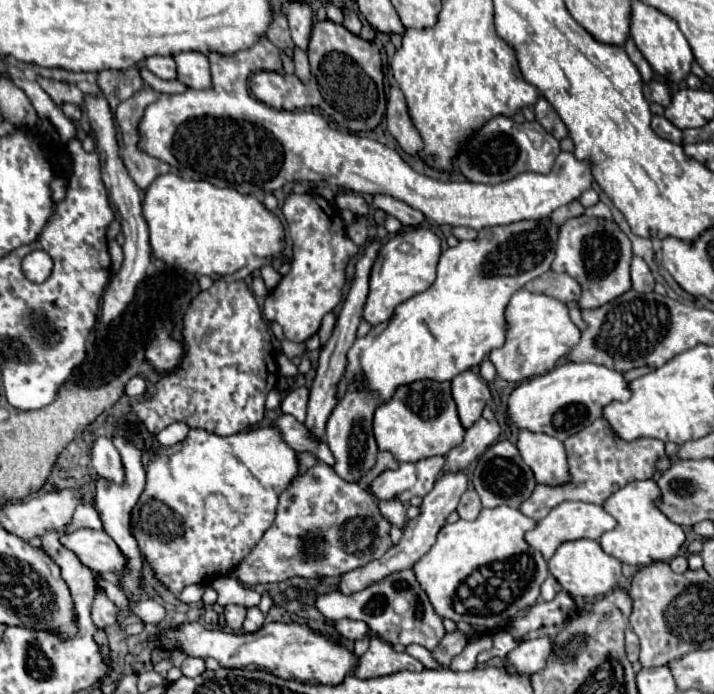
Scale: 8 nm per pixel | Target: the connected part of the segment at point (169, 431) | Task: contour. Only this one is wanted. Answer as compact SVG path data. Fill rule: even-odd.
M173 423L169 427L165 427L161 433L157 433L157 441L161 447L173 447L177 443L181 443L187 437L189 429L185 423Z

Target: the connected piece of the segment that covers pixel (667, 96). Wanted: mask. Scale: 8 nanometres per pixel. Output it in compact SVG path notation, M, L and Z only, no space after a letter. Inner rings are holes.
M651 79L649 83L645 83L643 95L649 103L659 103L663 107L667 107L671 103L671 89L665 81L659 81L659 79Z

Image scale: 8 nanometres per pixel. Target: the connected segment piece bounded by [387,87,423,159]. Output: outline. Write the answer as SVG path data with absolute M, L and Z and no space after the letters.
M391 87L391 93L389 93L387 129L397 139L397 143L401 145L401 149L407 155L413 155L413 157L421 159L423 139L421 139L417 127L413 125L407 101L405 101L405 97L403 97L403 93L401 93L399 87Z

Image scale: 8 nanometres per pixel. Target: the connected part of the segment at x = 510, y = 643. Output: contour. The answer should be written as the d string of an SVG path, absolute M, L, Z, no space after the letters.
M499 631L492 636L493 647L490 652L487 652L487 656L484 655L478 656L478 662L488 662L494 657L504 657L506 656L513 648L517 646L517 642L513 640L513 637L507 631Z

